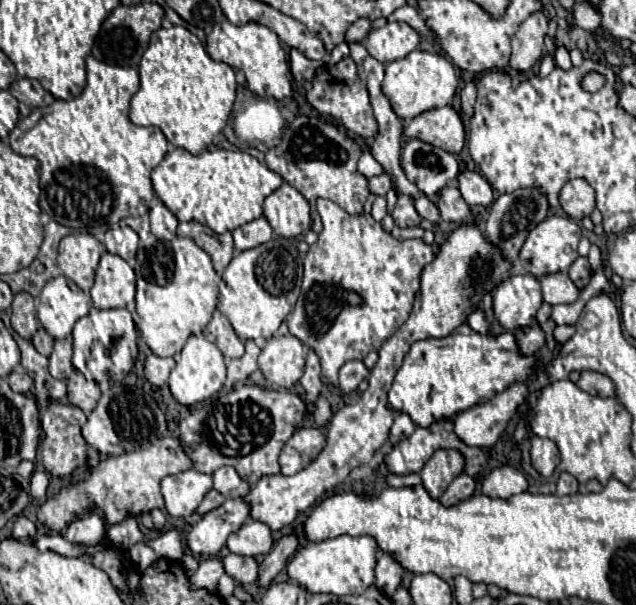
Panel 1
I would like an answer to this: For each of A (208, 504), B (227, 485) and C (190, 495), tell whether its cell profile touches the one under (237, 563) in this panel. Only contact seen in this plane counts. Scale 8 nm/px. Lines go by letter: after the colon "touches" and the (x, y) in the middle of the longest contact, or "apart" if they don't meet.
A: apart
B: apart
C: apart

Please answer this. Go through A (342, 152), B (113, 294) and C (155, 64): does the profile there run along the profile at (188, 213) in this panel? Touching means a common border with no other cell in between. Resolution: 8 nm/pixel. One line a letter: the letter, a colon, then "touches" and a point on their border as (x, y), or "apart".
A: touches (272, 170)
B: apart
C: touches (189, 151)

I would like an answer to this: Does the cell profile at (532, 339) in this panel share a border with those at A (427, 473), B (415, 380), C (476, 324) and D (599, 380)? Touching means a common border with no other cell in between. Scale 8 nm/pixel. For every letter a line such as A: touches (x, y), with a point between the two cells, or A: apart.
A: apart
B: touches (518, 348)
C: apart
D: apart

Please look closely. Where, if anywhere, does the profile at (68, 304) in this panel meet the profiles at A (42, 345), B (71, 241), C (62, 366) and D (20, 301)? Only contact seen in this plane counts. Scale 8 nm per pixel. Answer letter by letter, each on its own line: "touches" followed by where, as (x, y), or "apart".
A: touches (47, 331)
B: touches (76, 285)
C: touches (62, 339)
D: touches (36, 315)

